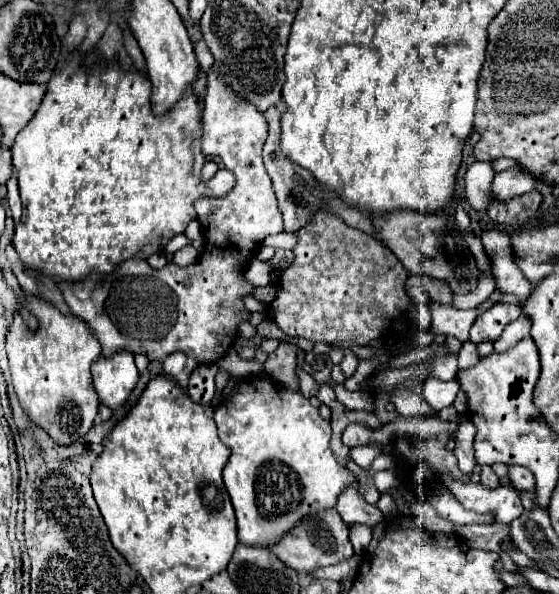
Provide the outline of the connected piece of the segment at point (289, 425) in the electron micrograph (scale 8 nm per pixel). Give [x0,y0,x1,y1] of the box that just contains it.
[215,378,357,548]

